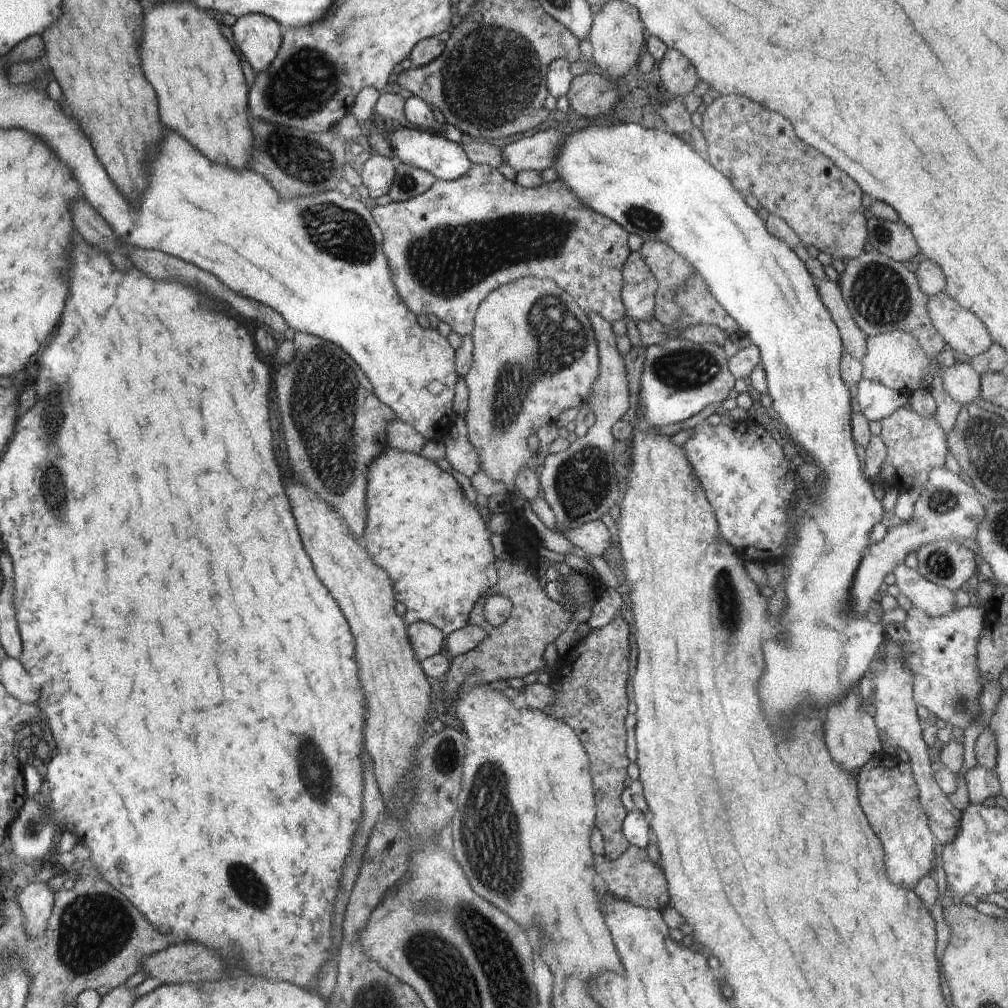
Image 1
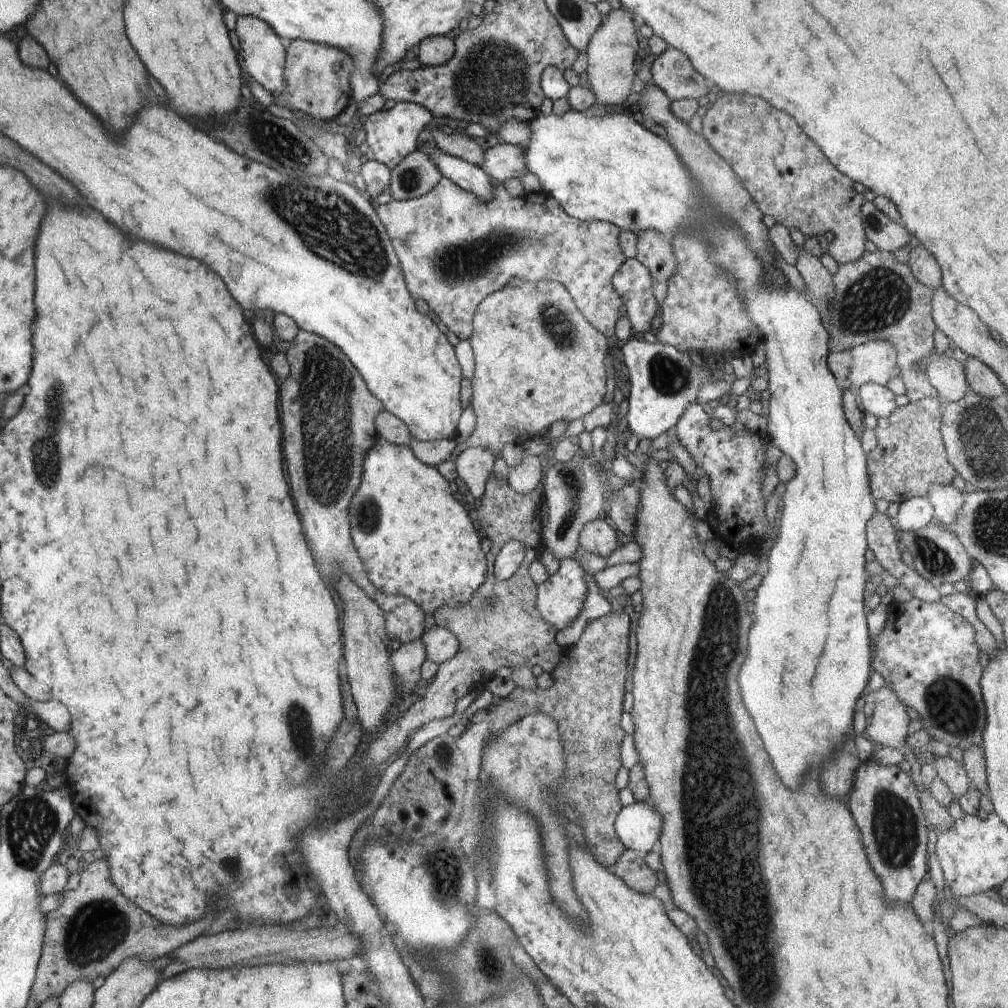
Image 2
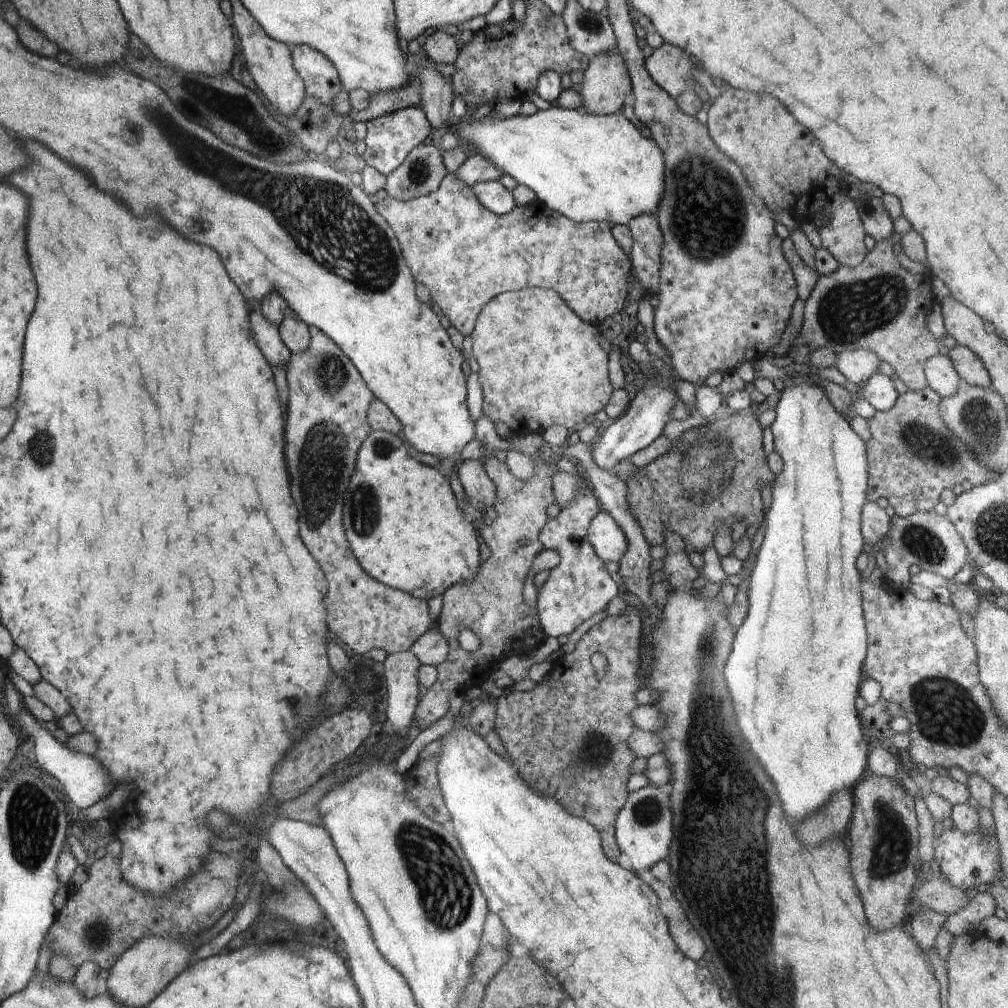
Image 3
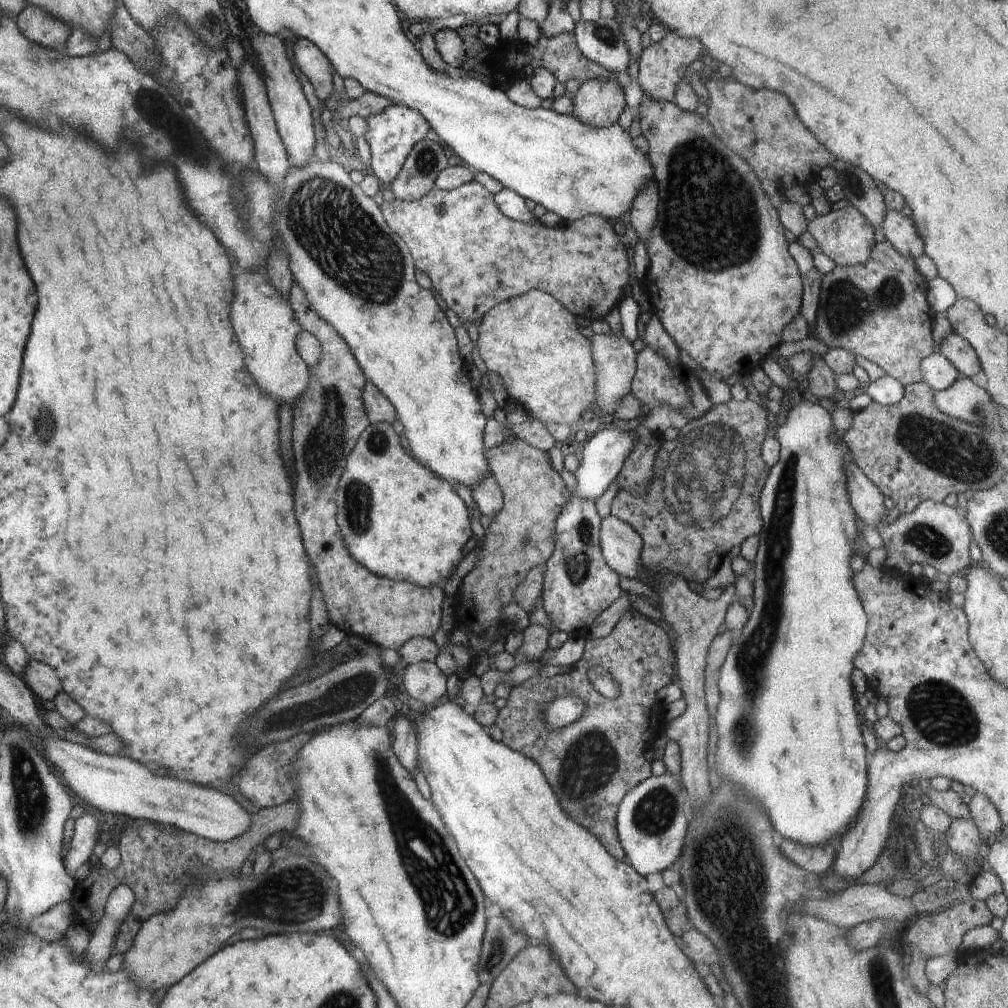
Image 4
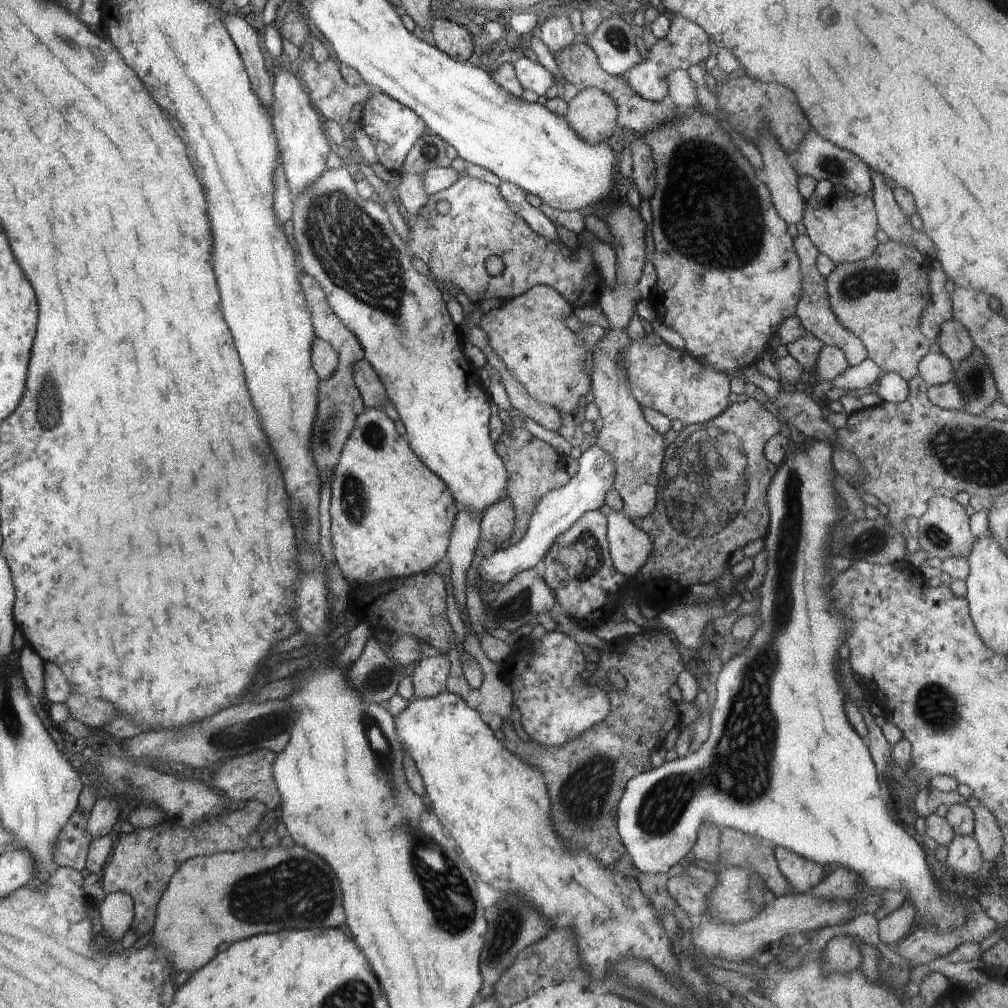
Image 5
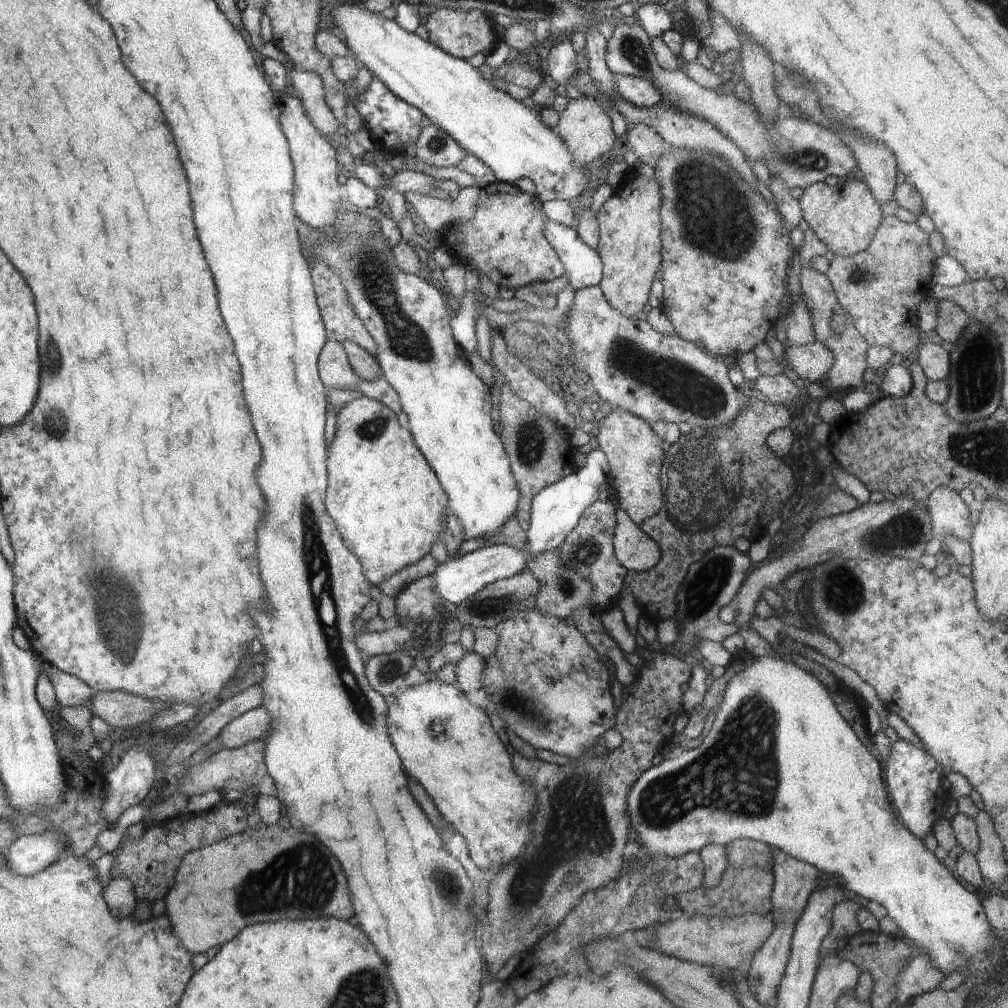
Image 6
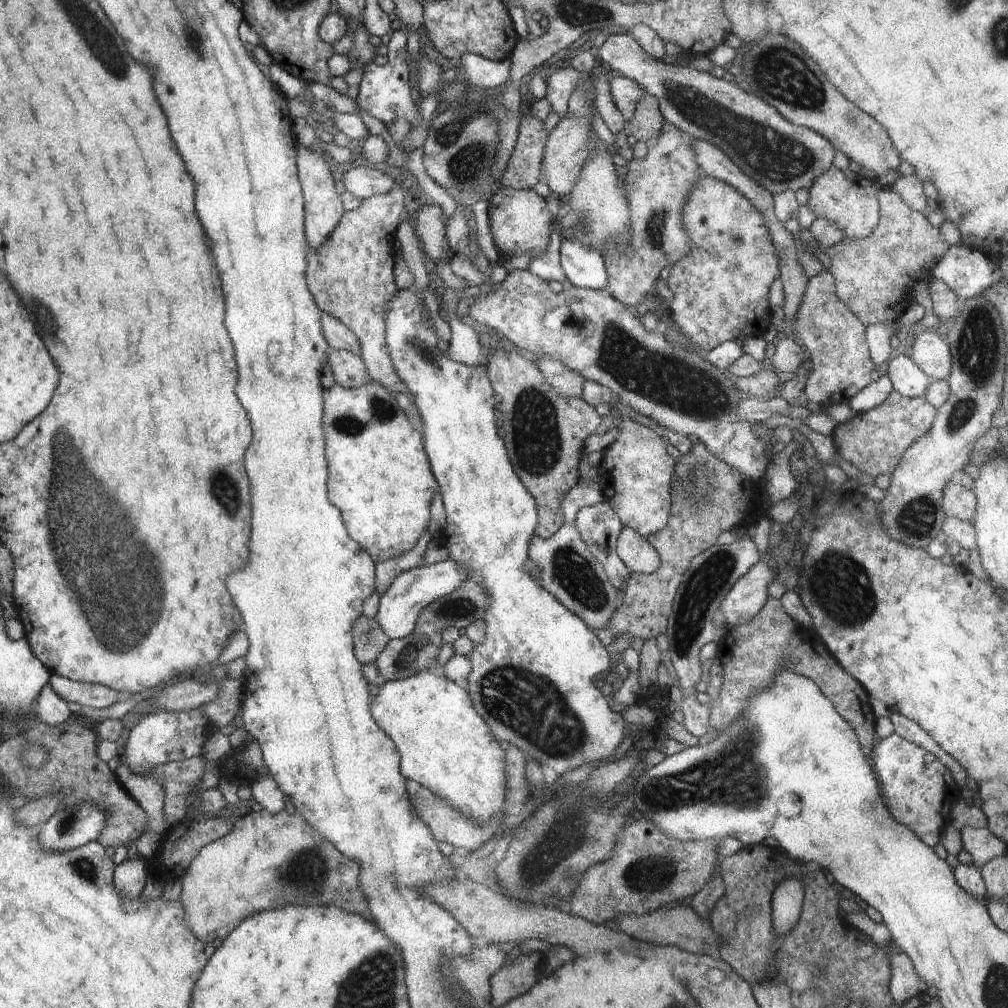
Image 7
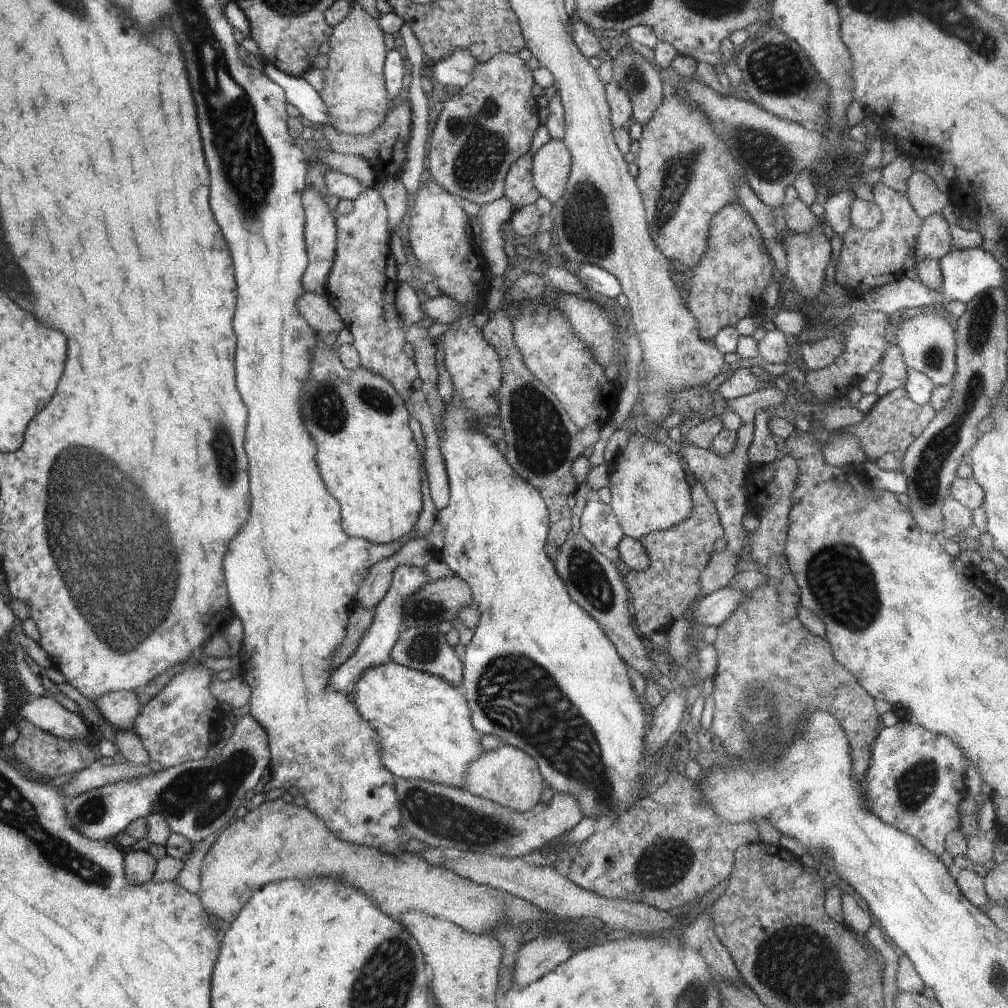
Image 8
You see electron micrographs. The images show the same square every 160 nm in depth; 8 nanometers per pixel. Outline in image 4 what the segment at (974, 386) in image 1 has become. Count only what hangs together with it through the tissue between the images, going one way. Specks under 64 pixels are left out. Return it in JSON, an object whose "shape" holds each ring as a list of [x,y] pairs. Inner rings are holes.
{"shape":[[[932,353],[921,362],[923,380],[935,391],[950,388],[958,380],[958,372],[942,353]]]}

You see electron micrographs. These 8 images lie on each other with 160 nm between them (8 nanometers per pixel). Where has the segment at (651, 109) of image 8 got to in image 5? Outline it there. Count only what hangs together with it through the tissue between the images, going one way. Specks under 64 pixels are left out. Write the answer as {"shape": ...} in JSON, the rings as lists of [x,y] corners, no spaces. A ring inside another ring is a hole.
{"shape":[[[639,138],[627,143],[632,151],[632,188],[636,188],[642,200],[650,200],[655,193],[655,160],[652,151],[644,138]]]}

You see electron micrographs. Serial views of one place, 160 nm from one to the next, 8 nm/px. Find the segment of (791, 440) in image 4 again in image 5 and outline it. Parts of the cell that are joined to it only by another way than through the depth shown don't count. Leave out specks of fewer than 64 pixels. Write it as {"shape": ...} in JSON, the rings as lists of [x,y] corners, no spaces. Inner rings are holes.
{"shape":[[[814,440],[814,442],[808,442],[808,444],[800,446],[800,448],[796,448],[796,452],[790,458],[785,458],[784,462],[777,467],[776,474],[769,482],[765,494],[770,513],[767,533],[763,540],[768,570],[760,578],[762,582],[761,608],[756,616],[758,628],[743,652],[740,652],[740,654],[733,653],[733,657],[722,665],[716,681],[716,702],[710,715],[708,740],[695,753],[689,753],[687,757],[678,757],[673,761],[663,763],[659,767],[652,768],[648,772],[632,777],[626,783],[623,795],[618,803],[617,831],[625,849],[628,850],[628,854],[632,858],[634,866],[640,872],[664,874],[664,872],[671,872],[672,868],[686,860],[686,857],[690,857],[691,848],[697,841],[697,832],[702,823],[712,823],[719,830],[726,827],[736,829],[763,838],[766,842],[775,844],[778,847],[787,848],[804,858],[821,864],[827,870],[826,866],[832,866],[832,864],[846,866],[846,868],[854,870],[854,873],[859,876],[870,892],[881,893],[888,889],[902,891],[905,894],[905,901],[910,901],[915,906],[917,916],[922,916],[921,923],[936,925],[941,931],[947,931],[954,925],[959,925],[965,921],[967,904],[972,900],[962,899],[960,901],[958,899],[958,902],[956,902],[940,894],[934,881],[934,874],[932,874],[925,859],[924,849],[906,830],[900,828],[888,816],[888,812],[884,808],[886,806],[884,785],[880,782],[869,748],[866,748],[864,740],[854,732],[854,728],[850,726],[850,722],[848,722],[848,718],[844,714],[844,692],[842,692],[842,686],[840,686],[838,676],[836,676],[836,656],[838,656],[838,648],[842,646],[842,640],[844,640],[846,632],[852,628],[852,622],[840,610],[836,610],[832,606],[830,586],[826,582],[829,571],[828,562],[830,562],[828,546],[832,548],[832,542],[830,541],[832,534],[830,532],[832,532],[832,526],[838,522],[838,506],[836,506],[836,500],[834,500],[834,477],[837,474],[833,469],[832,457],[833,448],[830,443]],[[788,564],[792,564],[790,576],[788,576]],[[942,921],[946,922],[944,926],[940,924]]]}

